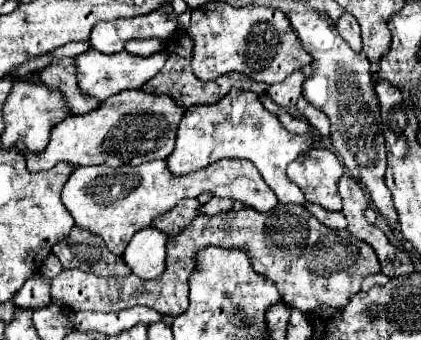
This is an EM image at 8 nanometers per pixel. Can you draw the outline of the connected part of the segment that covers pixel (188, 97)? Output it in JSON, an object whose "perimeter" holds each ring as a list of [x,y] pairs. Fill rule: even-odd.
{"perimeter":[[[183,56],[181,60],[173,60],[171,62],[171,68],[169,68],[169,60],[167,60],[167,64],[163,66],[163,70],[155,76],[155,78],[151,78],[147,84],[143,84],[143,92],[149,92],[149,94],[157,94],[157,96],[169,96],[179,108],[183,108],[183,110],[187,110],[187,108],[191,108],[191,106],[201,106],[201,104],[215,104],[215,102],[219,102],[231,88],[239,88],[239,90],[251,90],[251,92],[255,92],[257,96],[259,96],[259,100],[263,102],[263,106],[269,110],[269,112],[273,112],[277,118],[279,118],[279,122],[285,126],[285,122],[289,124],[291,122],[291,114],[289,112],[285,112],[281,106],[277,106],[269,96],[267,96],[267,84],[259,84],[259,82],[255,82],[255,80],[247,80],[247,76],[243,76],[243,74],[239,74],[239,72],[229,72],[229,74],[223,74],[223,76],[219,76],[217,80],[211,80],[211,82],[201,82],[199,78],[195,78],[195,74],[191,72],[191,68],[189,68],[189,58],[187,56]]]}

